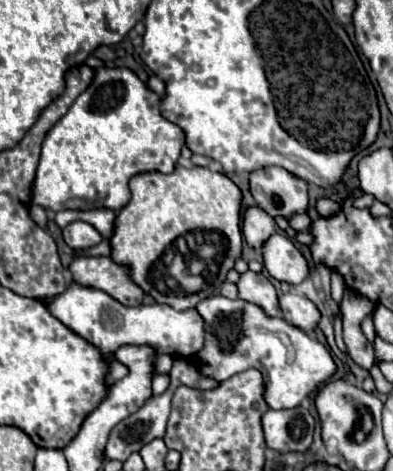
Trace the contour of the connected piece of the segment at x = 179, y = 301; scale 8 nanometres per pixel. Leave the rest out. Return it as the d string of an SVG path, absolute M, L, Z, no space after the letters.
M175 167L173 173L141 173L129 181L131 201L117 215L115 233L111 237L113 245L113 261L127 263L133 267L133 281L149 295L155 297L157 303L169 303L177 310L195 308L204 298L211 295L209 287L196 293L173 295L163 293L153 287L151 271L153 263L165 253L177 239L187 232L195 232L197 227L217 227L217 231L225 231L225 239L229 239L229 255L225 255L225 263L221 263L221 279L233 267L233 263L241 255L243 235L241 235L241 189L223 173L209 171L207 167Z

